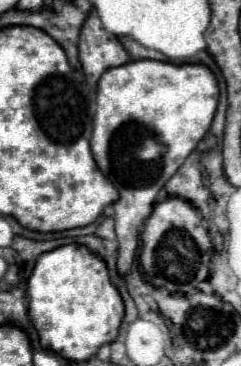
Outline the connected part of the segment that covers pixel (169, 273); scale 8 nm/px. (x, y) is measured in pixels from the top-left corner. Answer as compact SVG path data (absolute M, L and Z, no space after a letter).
M168 196L164 202L158 202L154 206L154 212L150 214L142 230L140 250L140 264L152 278L154 286L166 288L168 292L188 294L202 280L208 278L210 252L212 240L208 236L208 230L202 224L202 216L188 200L180 196Z

